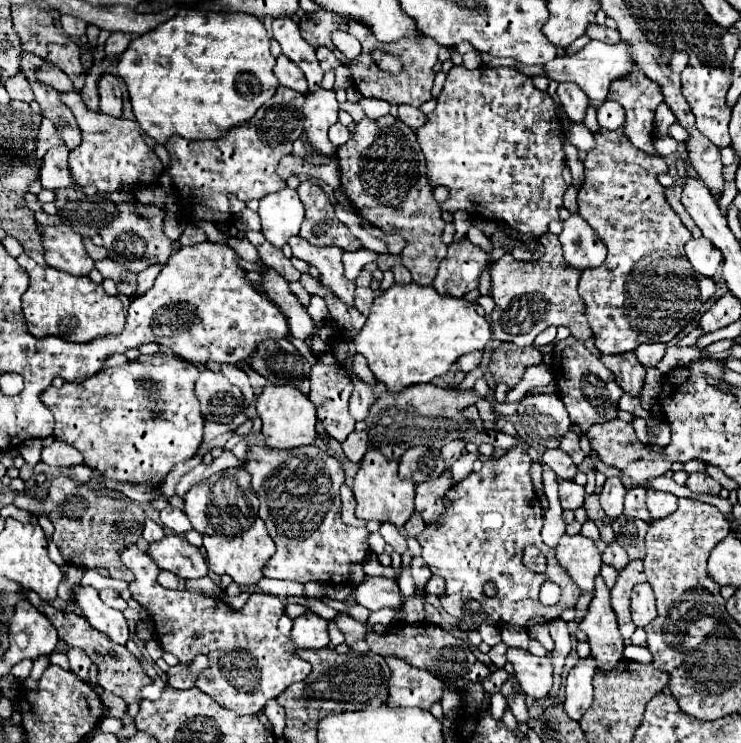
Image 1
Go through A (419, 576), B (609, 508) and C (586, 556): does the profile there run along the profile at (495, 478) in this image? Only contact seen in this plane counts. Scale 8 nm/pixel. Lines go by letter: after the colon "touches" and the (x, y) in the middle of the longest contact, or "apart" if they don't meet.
A: touches (426, 564)
B: apart
C: touches (566, 572)

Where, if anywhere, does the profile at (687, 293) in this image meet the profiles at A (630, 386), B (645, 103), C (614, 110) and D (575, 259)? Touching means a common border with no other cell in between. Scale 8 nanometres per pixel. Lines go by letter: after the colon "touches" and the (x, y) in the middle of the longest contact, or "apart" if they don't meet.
A: touches (616, 354)
B: touches (635, 145)
C: touches (609, 129)
D: touches (600, 239)

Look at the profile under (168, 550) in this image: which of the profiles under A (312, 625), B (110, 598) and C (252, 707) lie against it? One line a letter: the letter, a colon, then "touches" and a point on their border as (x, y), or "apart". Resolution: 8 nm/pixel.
A: apart
B: apart
C: touches (153, 561)

